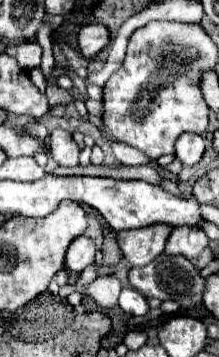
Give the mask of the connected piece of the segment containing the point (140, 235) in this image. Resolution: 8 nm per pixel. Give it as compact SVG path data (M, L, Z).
M159 222L155 226L145 226L143 230L125 230L123 234L117 234L117 242L131 266L145 266L163 252L171 230L171 224Z

